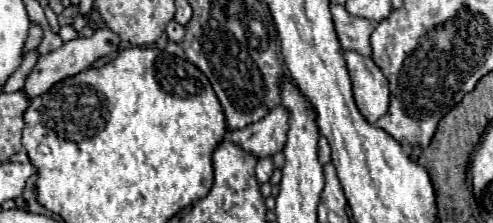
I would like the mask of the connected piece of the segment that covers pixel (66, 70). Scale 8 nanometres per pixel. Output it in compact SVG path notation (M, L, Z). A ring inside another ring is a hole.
M96 29L92 37L88 39L72 39L68 43L64 43L60 49L48 53L48 55L42 55L34 67L34 71L30 73L26 85L24 85L24 91L28 93L28 97L38 97L42 93L46 93L54 83L66 79L66 77L74 77L76 73L88 69L94 61L98 61L100 57L106 57L114 51L118 51L118 35L112 33L110 29Z

